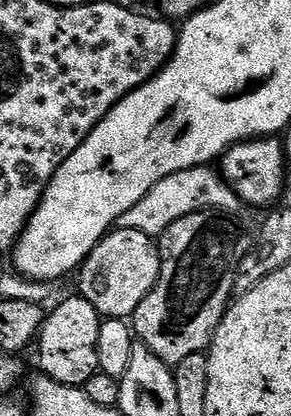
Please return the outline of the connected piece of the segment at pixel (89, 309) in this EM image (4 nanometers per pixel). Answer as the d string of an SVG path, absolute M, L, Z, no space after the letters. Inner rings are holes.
M80 295L61 301L48 310L35 342L40 372L61 385L84 387L99 372L99 327L102 316L91 303Z

